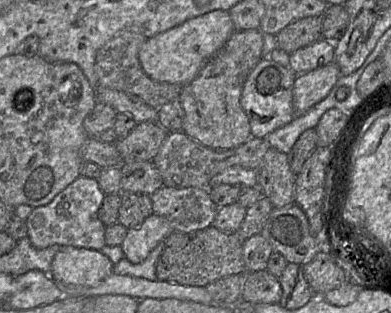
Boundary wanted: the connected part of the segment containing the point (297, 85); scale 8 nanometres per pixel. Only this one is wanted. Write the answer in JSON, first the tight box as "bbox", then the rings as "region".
{"bbox":[292,62,340,115],"region":[[[335,62],[305,74],[296,74],[292,89],[296,114],[302,115],[326,98],[340,75],[340,69]]]}

